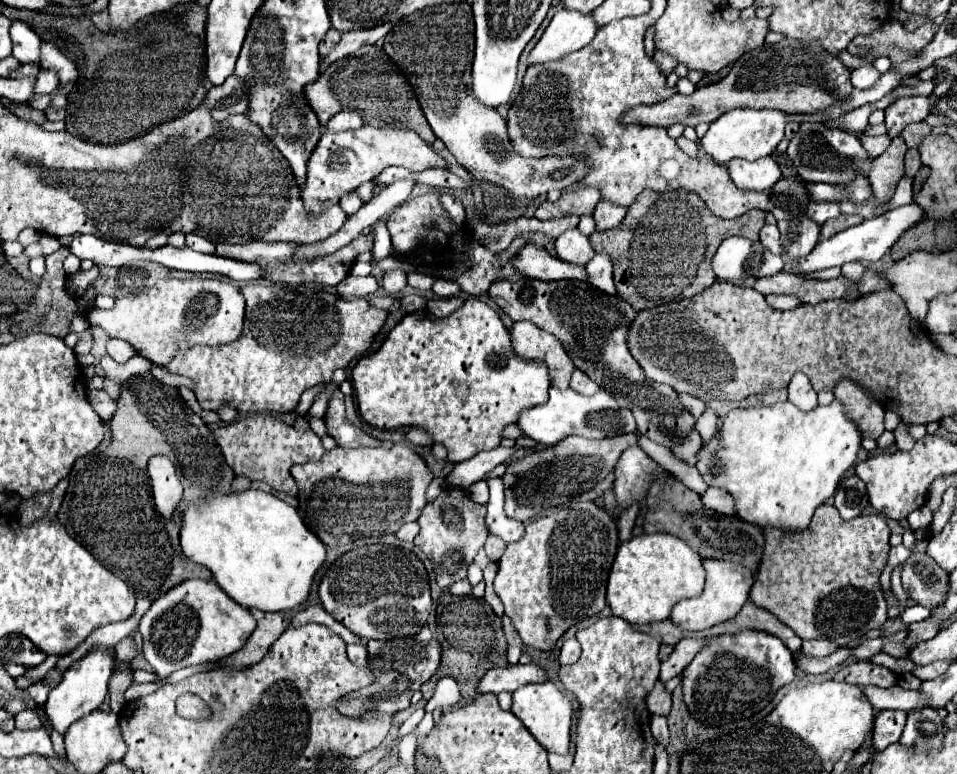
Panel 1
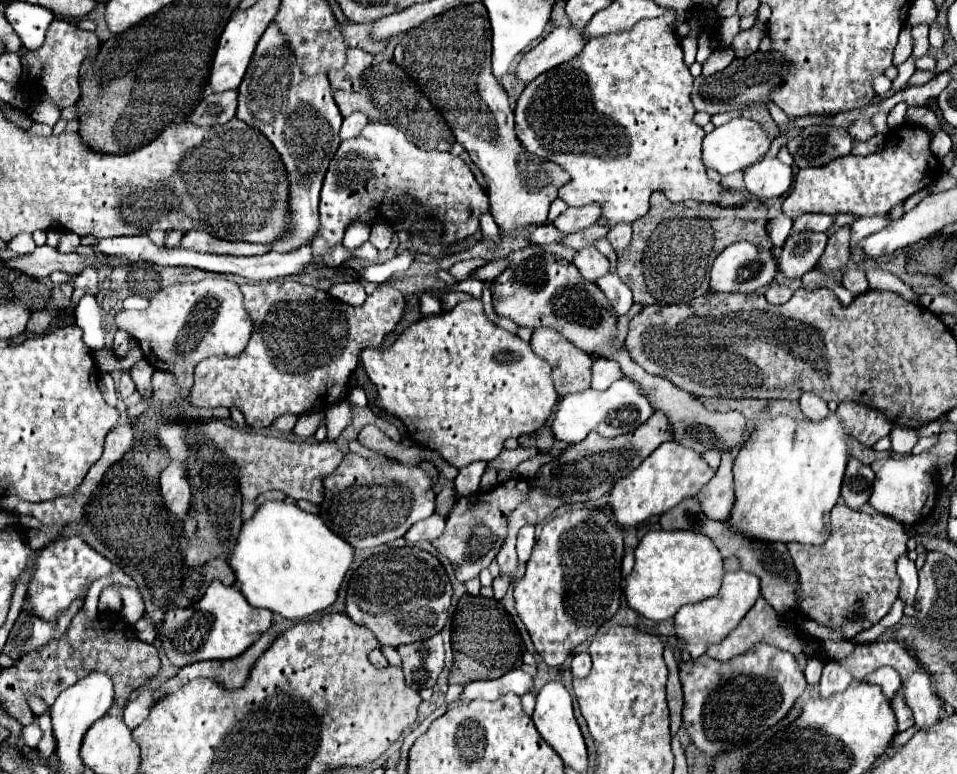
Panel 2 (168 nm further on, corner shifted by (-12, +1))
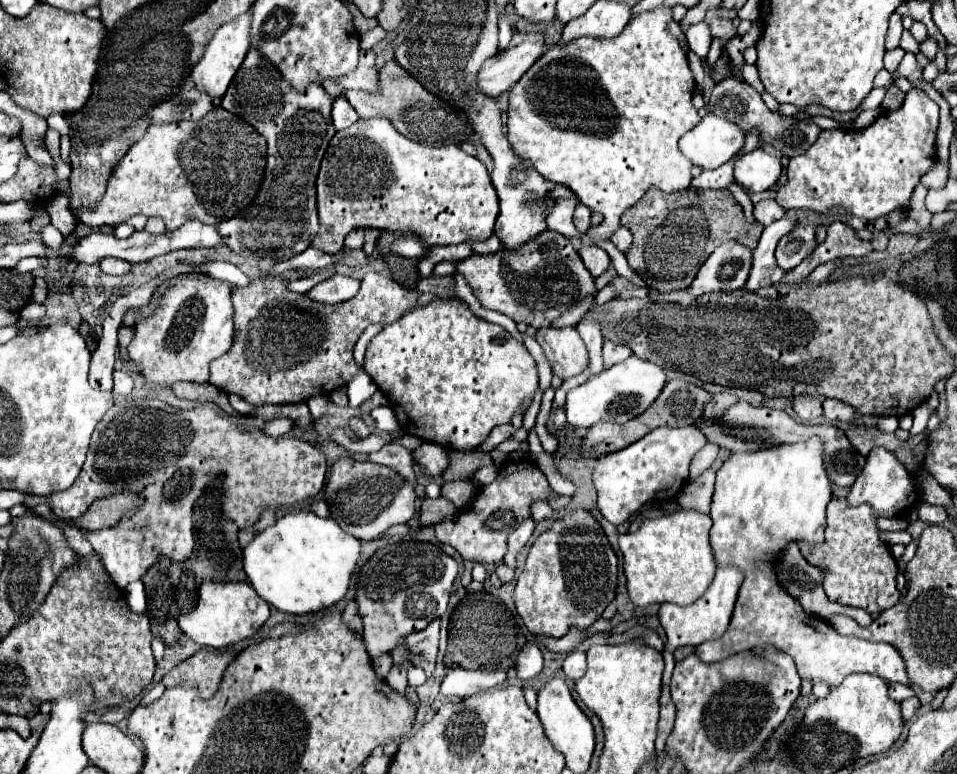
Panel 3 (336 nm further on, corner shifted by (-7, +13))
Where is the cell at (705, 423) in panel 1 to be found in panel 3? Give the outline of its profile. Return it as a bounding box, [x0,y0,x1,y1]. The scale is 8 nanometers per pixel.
[678,449,730,513]

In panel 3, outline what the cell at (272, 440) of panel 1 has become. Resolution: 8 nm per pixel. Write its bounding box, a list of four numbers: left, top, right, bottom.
[46,399,328,589]

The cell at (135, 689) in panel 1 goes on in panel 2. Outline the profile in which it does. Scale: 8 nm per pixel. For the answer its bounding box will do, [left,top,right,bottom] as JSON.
[159,629,275,693]

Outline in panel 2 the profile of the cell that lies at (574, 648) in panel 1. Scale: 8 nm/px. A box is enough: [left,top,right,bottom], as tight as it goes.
[571,653,591,677]

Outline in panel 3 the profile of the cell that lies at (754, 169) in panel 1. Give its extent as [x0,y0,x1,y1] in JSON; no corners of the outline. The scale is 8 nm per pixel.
[734,147,782,191]

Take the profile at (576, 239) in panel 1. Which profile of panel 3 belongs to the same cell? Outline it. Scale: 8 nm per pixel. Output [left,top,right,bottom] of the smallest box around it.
[578,247,610,277]

